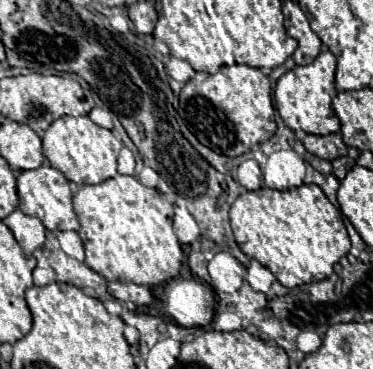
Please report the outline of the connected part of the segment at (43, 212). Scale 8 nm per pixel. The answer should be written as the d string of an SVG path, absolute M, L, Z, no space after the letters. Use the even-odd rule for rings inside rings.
M43 165L33 171L21 171L17 179L17 195L19 195L19 209L27 215L37 217L49 231L79 231L79 221L73 211L73 195L69 189L69 181L59 169Z

